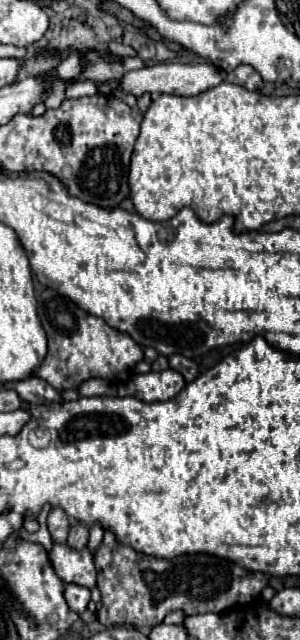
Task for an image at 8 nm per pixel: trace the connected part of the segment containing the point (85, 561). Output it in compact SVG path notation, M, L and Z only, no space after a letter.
M54 542L52 550L48 552L52 568L56 570L58 578L66 584L74 582L78 586L94 588L96 586L96 570L94 570L94 560L88 548L84 550L74 550L66 542Z

